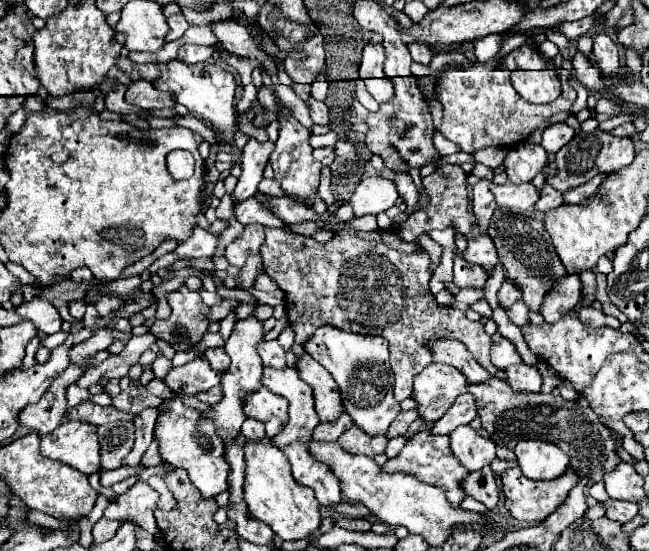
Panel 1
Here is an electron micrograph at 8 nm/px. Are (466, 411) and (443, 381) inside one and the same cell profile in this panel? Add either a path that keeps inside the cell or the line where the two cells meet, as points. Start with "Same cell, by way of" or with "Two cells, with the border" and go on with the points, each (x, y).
Two cells, with the border (429, 426), (445, 415), (447, 409), (451, 407), (455, 399), (459, 398), (459, 395), (464, 395), (468, 392)

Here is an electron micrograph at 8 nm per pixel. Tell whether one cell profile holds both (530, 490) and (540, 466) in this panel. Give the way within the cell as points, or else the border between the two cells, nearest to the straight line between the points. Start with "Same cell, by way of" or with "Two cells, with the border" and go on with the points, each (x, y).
Two cells, with the border (518, 466), (525, 477), (535, 481), (558, 479), (569, 469)

